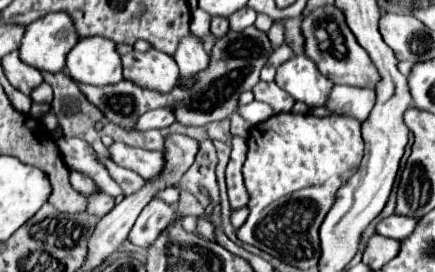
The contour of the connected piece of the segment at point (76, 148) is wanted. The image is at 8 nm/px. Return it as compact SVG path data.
M61 137L61 139L57 139L57 145L59 145L59 151L61 151L67 165L77 167L85 175L91 175L91 179L95 179L95 183L103 191L107 191L109 195L121 195L123 193L121 187L109 177L107 169L97 161L97 153L93 151L93 147L87 141Z

